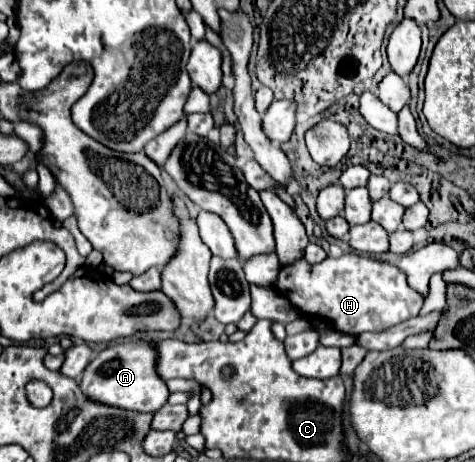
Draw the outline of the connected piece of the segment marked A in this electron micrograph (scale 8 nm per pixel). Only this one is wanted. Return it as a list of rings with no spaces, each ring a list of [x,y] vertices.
[[[147,341],[107,347],[95,359],[89,361],[79,381],[79,387],[85,393],[85,397],[97,403],[113,405],[113,407],[129,409],[137,413],[155,413],[167,403],[167,397],[169,397],[169,389],[165,381],[155,371],[155,359],[157,357],[155,357],[153,345],[149,345]]]

